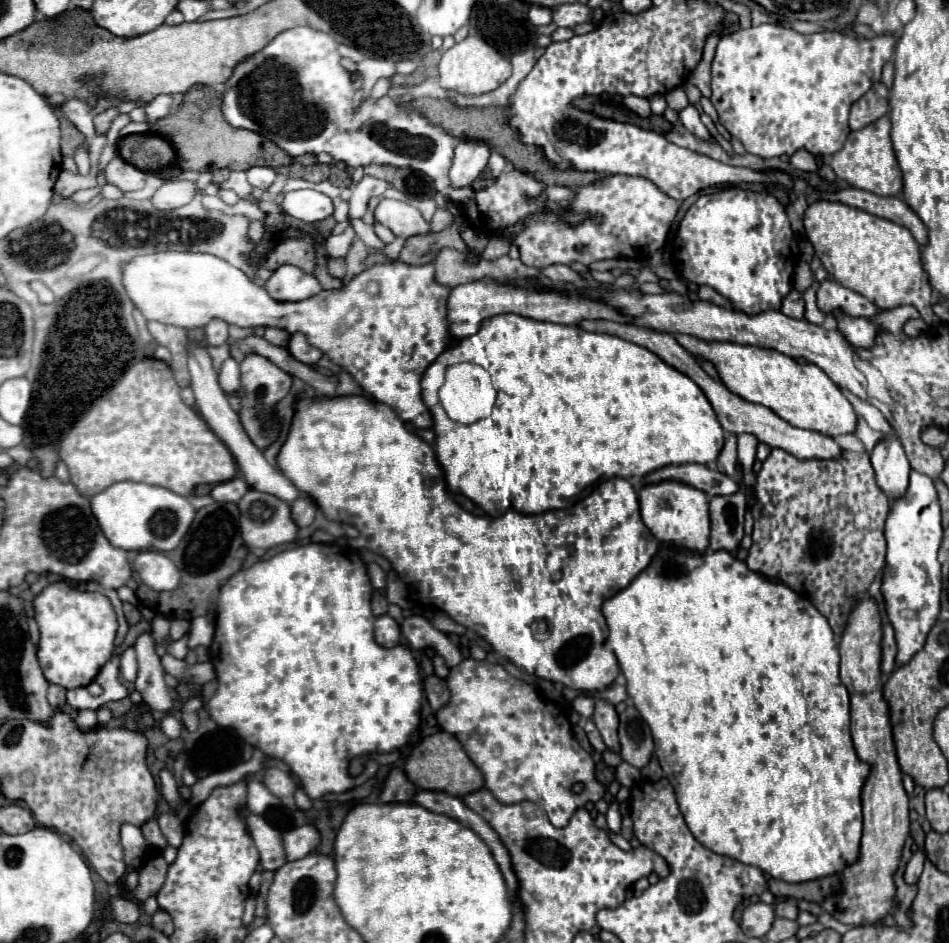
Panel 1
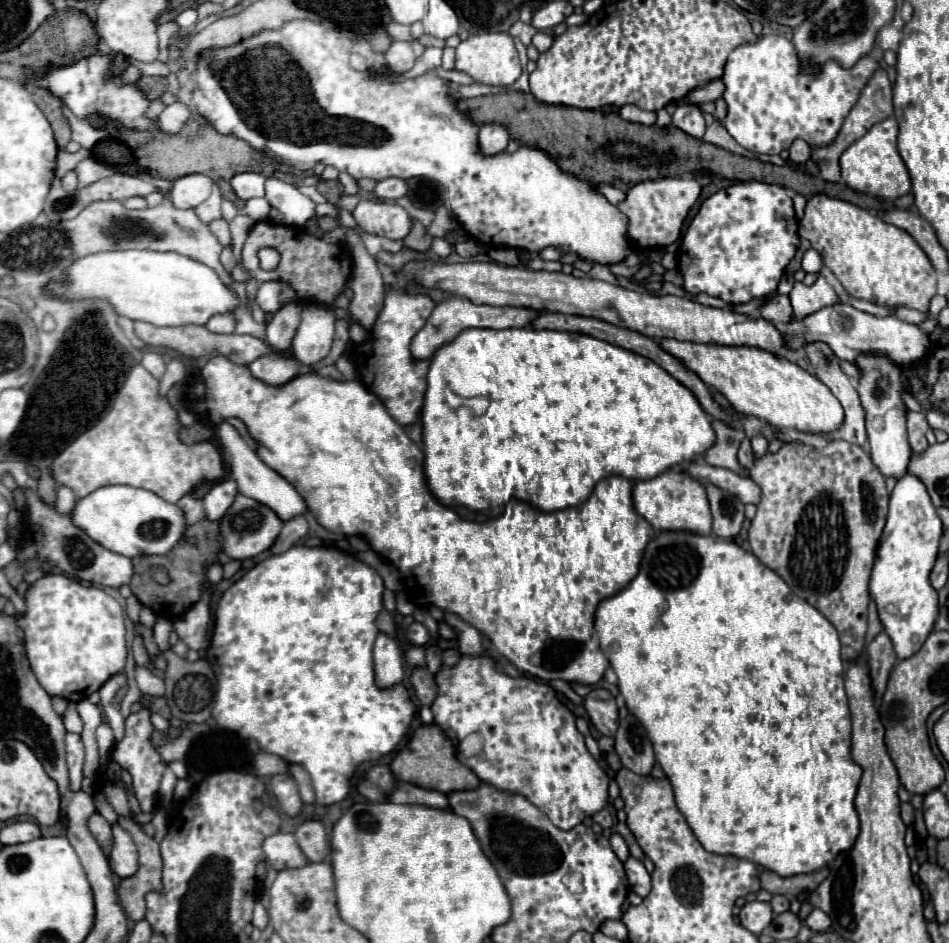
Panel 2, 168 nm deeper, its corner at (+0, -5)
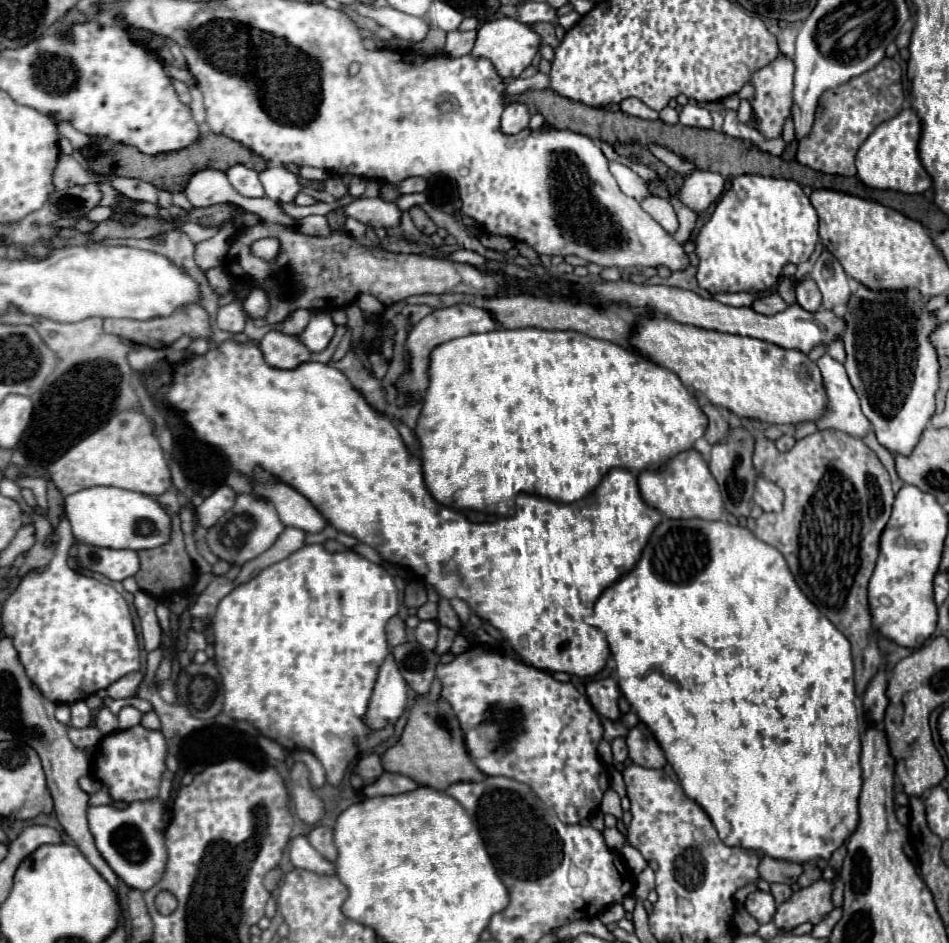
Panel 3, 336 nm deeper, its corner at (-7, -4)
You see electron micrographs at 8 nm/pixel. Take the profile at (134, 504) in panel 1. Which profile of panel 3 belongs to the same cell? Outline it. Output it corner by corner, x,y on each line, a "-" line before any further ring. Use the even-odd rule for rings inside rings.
85,488
65,496
65,516
71,524
73,538
79,544
101,546
101,548
157,548
169,540
169,516
159,502
145,494
129,492
123,488

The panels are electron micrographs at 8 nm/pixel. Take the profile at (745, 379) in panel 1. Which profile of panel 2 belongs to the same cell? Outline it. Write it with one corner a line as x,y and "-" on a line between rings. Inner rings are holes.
662,339
660,345
690,367
706,385
718,389
734,411
742,415
754,415
778,429
796,429
802,433
832,433
844,423
844,409
832,391
786,357
752,347
720,347
676,339

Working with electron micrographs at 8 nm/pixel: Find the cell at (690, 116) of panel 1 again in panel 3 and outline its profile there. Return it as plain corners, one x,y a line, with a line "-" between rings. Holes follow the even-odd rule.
685,104
679,112
679,122
685,126
695,126
695,128
711,128
711,114
703,106
693,106

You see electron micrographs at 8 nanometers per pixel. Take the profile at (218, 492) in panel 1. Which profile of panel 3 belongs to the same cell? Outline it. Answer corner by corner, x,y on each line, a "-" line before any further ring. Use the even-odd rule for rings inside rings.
221,486
217,488
209,498
203,500
203,504
197,508
197,516
199,516
199,524
209,528
213,526
229,508
233,508
235,504
235,492
229,486

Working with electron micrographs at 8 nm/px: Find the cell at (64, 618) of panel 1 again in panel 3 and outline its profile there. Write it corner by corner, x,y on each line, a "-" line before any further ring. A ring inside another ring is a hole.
67,518
59,522
59,532
61,546
57,548
51,564
43,570
27,572
3,604
1,628
3,636
13,640
13,646
19,654
19,662
23,664
27,676
39,688
39,692
55,704
73,704
77,700
85,700
97,690
109,688
125,674
139,670
139,644
125,598
113,586
103,584
91,576
83,576
69,568
67,552
75,540

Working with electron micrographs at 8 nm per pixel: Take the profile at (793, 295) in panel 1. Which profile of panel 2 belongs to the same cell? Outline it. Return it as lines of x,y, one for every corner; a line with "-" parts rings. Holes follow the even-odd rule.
776,295
760,311
762,311
764,319
768,319
776,325
788,325
792,321
792,315
794,315
788,295

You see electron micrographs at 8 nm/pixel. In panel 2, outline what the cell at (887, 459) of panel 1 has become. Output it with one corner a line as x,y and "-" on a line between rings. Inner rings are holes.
860,355
856,359
856,365
862,369
858,393
866,409
866,431
868,431
872,463
878,467
878,471
884,477
900,479
902,475
908,473
908,463
912,455
906,435
906,405
900,397
900,393
906,389
904,375
888,357

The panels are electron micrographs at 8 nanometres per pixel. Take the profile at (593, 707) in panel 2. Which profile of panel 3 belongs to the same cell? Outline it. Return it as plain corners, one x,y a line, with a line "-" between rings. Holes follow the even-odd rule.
603,678
603,680
593,680
585,686
589,702
593,708
611,720
619,720
619,708
617,708
617,698
619,698
619,688
613,678

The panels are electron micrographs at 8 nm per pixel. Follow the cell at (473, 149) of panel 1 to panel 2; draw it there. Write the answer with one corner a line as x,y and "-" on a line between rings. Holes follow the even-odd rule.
490,123
490,125
482,125
478,129
478,149
486,157
502,153
508,145
508,139
510,137
506,133
506,127
502,127
502,125

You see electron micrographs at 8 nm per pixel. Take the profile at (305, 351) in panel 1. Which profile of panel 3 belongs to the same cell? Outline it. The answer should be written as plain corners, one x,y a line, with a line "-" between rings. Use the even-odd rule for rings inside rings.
315,312
311,316
311,322
307,324
305,332
299,338
311,352
321,352
327,348
333,334
335,334
335,324
333,324
329,312

